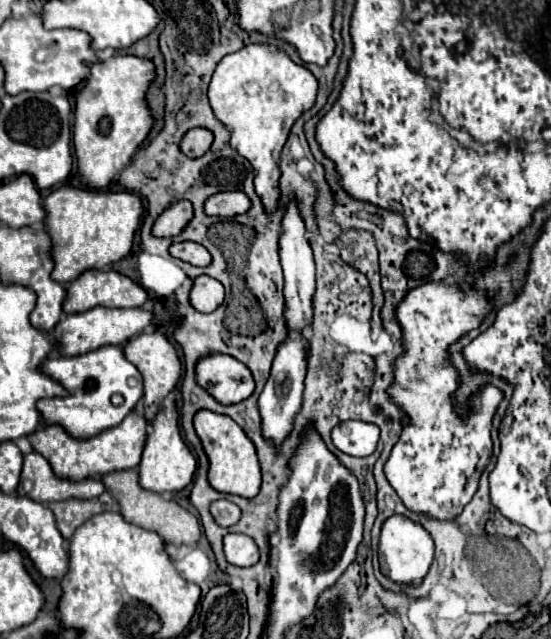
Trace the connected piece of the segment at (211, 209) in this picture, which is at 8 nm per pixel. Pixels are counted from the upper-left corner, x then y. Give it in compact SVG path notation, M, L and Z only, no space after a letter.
M243 191L217 193L217 195L211 195L211 199L207 199L207 203L205 203L207 215L215 215L215 217L223 217L223 219L243 215L249 209L251 209L251 199Z

